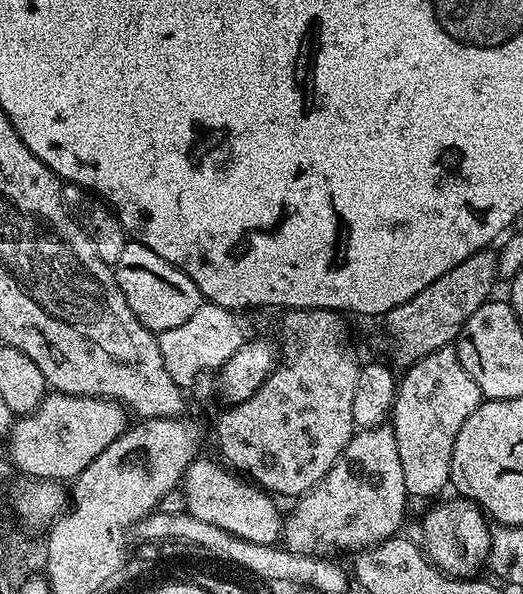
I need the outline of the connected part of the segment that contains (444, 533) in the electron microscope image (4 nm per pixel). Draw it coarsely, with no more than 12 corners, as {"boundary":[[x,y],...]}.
{"boundary":[[469,500],[423,519],[425,554],[470,578],[488,560],[492,528]]}

